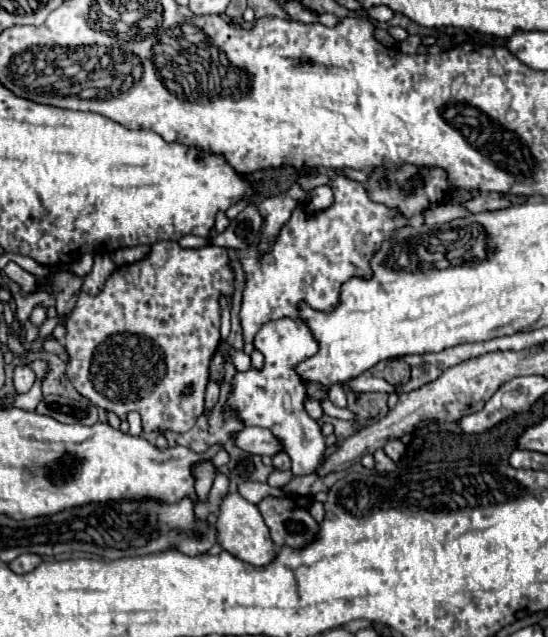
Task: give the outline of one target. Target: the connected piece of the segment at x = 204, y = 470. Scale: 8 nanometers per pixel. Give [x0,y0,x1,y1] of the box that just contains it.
[193,461,215,501]

